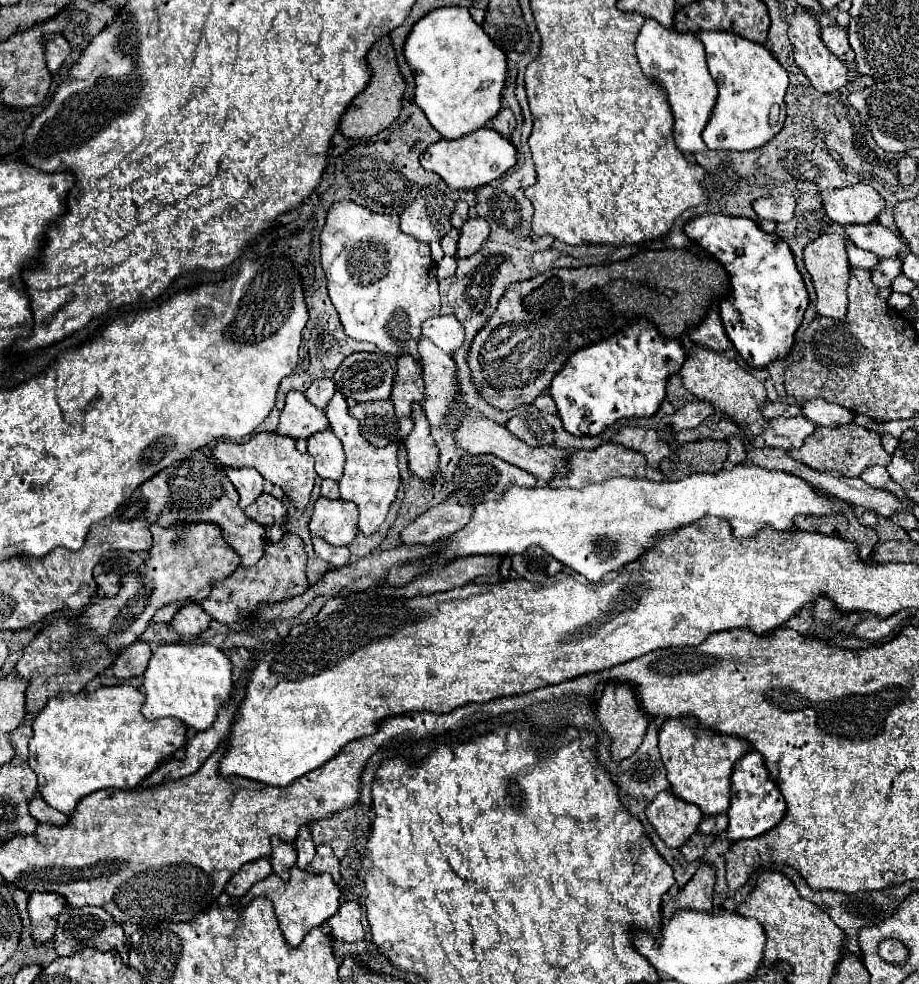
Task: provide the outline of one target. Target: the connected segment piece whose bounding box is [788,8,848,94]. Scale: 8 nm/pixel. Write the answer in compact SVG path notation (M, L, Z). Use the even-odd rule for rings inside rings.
M796 8L792 20L790 20L790 28L788 28L788 36L790 42L794 44L794 60L796 64L802 68L802 72L808 76L808 80L812 82L812 86L820 92L836 92L842 86L848 84L848 68L842 60L838 60L820 40L820 24L816 18L812 18L812 14Z

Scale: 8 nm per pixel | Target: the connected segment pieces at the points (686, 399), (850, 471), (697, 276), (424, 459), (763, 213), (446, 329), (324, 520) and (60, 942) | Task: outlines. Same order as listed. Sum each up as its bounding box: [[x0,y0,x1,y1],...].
[[666,374,696,410],[788,424,892,478],[468,248,730,410],[404,404,440,482],[754,196,796,222],[422,316,464,356],[310,498,358,546],[56,906,126,956]]

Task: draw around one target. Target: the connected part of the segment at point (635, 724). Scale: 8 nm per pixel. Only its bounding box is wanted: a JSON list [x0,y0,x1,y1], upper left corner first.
[596,682,648,762]

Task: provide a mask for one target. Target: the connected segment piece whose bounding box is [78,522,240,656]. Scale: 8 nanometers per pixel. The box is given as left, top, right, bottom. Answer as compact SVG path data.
M184 522L172 528L150 526L150 530L154 546L150 558L140 566L140 574L128 574L128 578L124 578L124 588L120 588L114 598L100 598L78 618L78 624L98 636L112 656L118 656L138 640L158 608L188 598L200 602L208 596L212 580L226 578L240 564L240 556L220 538L220 528L216 524Z

